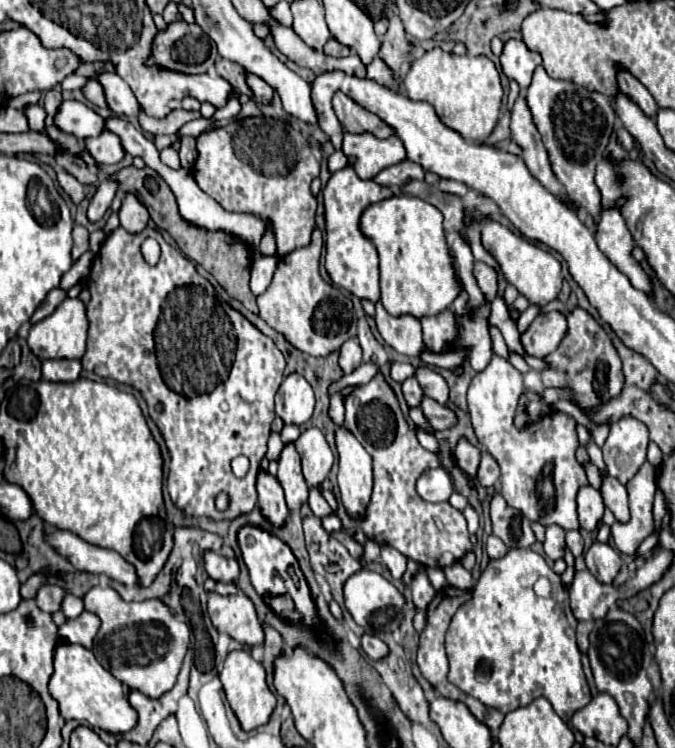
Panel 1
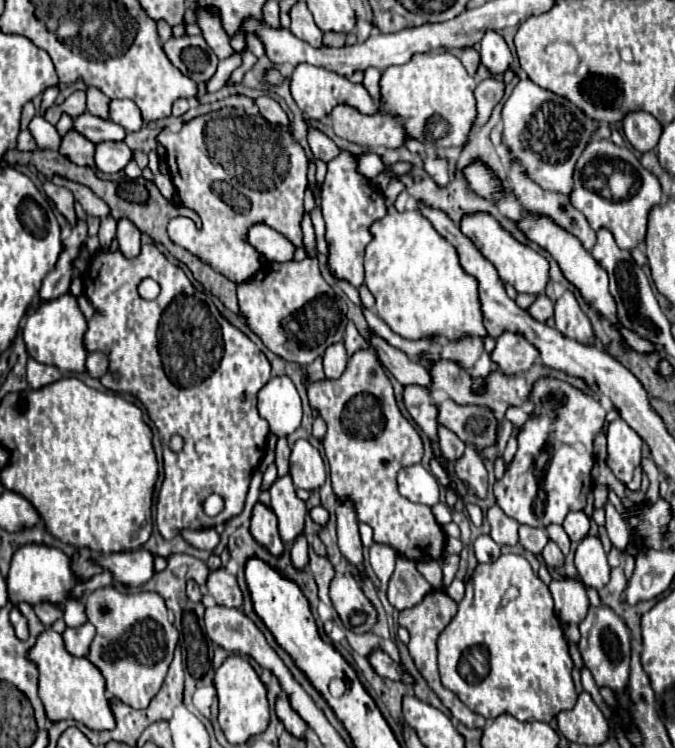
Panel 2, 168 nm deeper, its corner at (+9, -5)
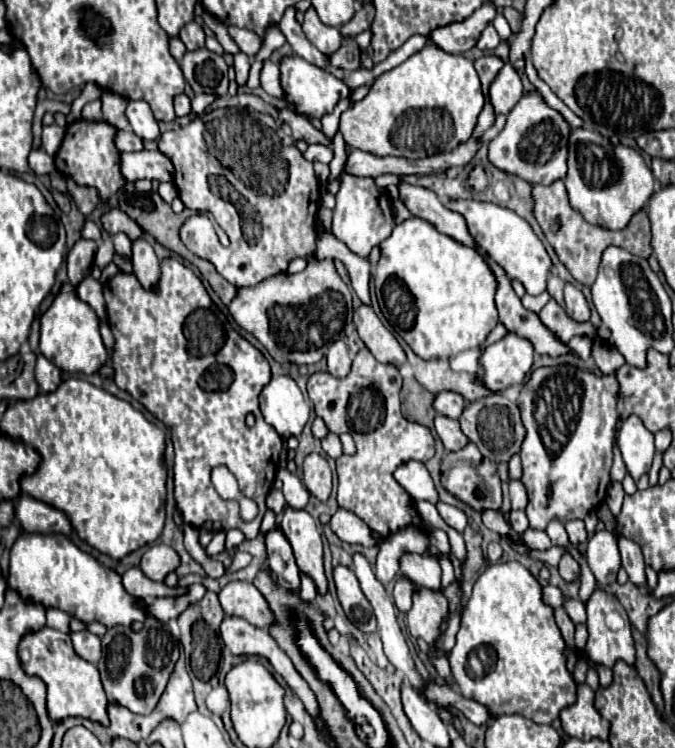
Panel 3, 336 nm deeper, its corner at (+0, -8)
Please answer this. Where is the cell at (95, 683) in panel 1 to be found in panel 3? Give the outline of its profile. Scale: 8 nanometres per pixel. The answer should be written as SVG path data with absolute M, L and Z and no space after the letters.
M43 627L37 633L25 635L19 645L19 659L29 675L37 675L47 685L47 711L51 721L67 717L85 717L101 725L109 725L107 717L107 695L99 679L99 671L93 663L81 659L71 645L69 633Z

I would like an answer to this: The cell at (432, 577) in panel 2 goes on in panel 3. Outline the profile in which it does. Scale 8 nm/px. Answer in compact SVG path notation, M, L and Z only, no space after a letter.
M407 555L401 561L401 573L427 589L439 589L441 567L427 555Z

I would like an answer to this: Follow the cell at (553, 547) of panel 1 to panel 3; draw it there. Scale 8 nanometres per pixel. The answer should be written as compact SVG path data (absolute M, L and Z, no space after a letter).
M563 553L561 561L559 561L559 575L565 579L565 581L575 581L579 577L579 563L573 559L571 553Z

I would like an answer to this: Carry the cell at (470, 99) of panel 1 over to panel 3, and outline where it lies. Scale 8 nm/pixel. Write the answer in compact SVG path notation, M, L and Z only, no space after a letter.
M427 45L375 79L367 97L341 113L339 131L345 143L353 149L379 157L395 155L423 159L437 153L451 153L457 145L467 143L475 131L483 105L485 97L473 61L463 55L443 53L441 49L435 49L435 45Z

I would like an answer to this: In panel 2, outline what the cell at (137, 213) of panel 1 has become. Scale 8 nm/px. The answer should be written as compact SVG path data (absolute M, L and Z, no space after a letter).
M118 220L116 240L120 244L120 252L126 258L136 258L140 250L140 230L130 220Z

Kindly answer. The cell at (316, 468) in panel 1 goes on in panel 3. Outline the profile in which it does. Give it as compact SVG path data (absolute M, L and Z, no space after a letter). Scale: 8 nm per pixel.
M309 453L303 463L303 485L315 495L319 501L327 501L331 495L333 473L325 457L319 453Z

